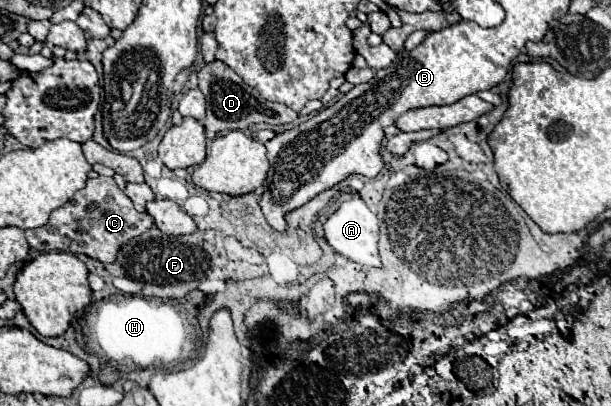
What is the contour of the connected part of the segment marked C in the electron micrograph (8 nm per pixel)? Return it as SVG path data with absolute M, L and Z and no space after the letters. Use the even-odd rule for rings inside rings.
M98 176L88 178L86 186L74 194L62 208L50 214L50 220L40 226L26 230L28 244L38 252L72 252L72 254L86 254L100 262L114 262L116 252L134 236L146 232L154 222L146 212L138 212L132 200L118 188L114 178Z

